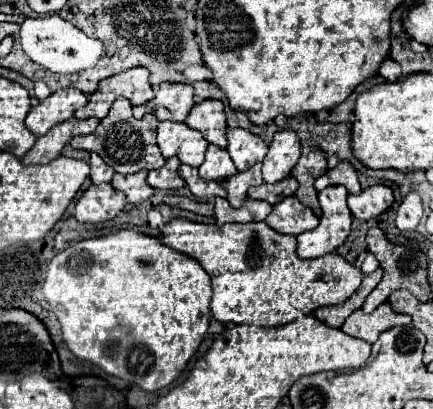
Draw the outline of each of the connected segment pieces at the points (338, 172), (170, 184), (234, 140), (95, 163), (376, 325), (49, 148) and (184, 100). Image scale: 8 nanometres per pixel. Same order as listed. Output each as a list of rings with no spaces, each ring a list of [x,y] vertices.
[[[347,160],[339,162],[333,170],[327,170],[327,176],[329,176],[331,184],[341,184],[351,194],[359,194],[361,192],[361,184],[359,184],[359,178],[357,178],[357,170]]]
[[[169,158],[165,162],[163,168],[157,168],[157,170],[151,170],[149,176],[147,176],[147,182],[153,186],[153,188],[167,188],[167,190],[175,190],[175,188],[183,188],[185,186],[185,180],[179,176],[177,168],[179,168],[179,158]]]
[[[231,128],[227,132],[227,152],[231,154],[237,170],[247,170],[253,164],[261,162],[267,154],[267,144],[243,128]]]
[[[95,152],[91,154],[91,158],[89,158],[89,166],[91,166],[91,174],[89,174],[89,178],[91,178],[93,184],[111,182],[115,170],[113,170],[109,164],[105,164],[103,158],[101,158],[99,154],[95,154]]]
[[[383,302],[371,314],[365,314],[363,310],[355,310],[343,322],[341,330],[349,336],[355,336],[355,338],[361,338],[361,340],[367,340],[373,344],[381,332],[385,332],[393,326],[407,326],[407,324],[411,324],[411,316],[397,314],[397,312],[393,312],[389,302]]]
[[[69,118],[65,122],[55,124],[45,136],[39,136],[35,146],[21,158],[23,164],[47,164],[51,158],[57,158],[63,150],[63,146],[79,134],[91,134],[97,128],[99,120],[95,118]]]
[[[163,82],[153,100],[133,108],[133,116],[141,118],[143,114],[151,112],[151,114],[157,116],[157,120],[185,122],[193,104],[195,104],[195,94],[193,94],[191,84]]]

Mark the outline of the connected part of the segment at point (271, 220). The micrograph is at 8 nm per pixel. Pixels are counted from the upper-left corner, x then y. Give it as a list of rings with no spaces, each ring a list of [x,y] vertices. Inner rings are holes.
[[[287,196],[273,206],[273,212],[265,218],[265,222],[281,234],[301,234],[307,230],[317,228],[319,218],[313,214],[311,208],[303,206],[295,196]]]

